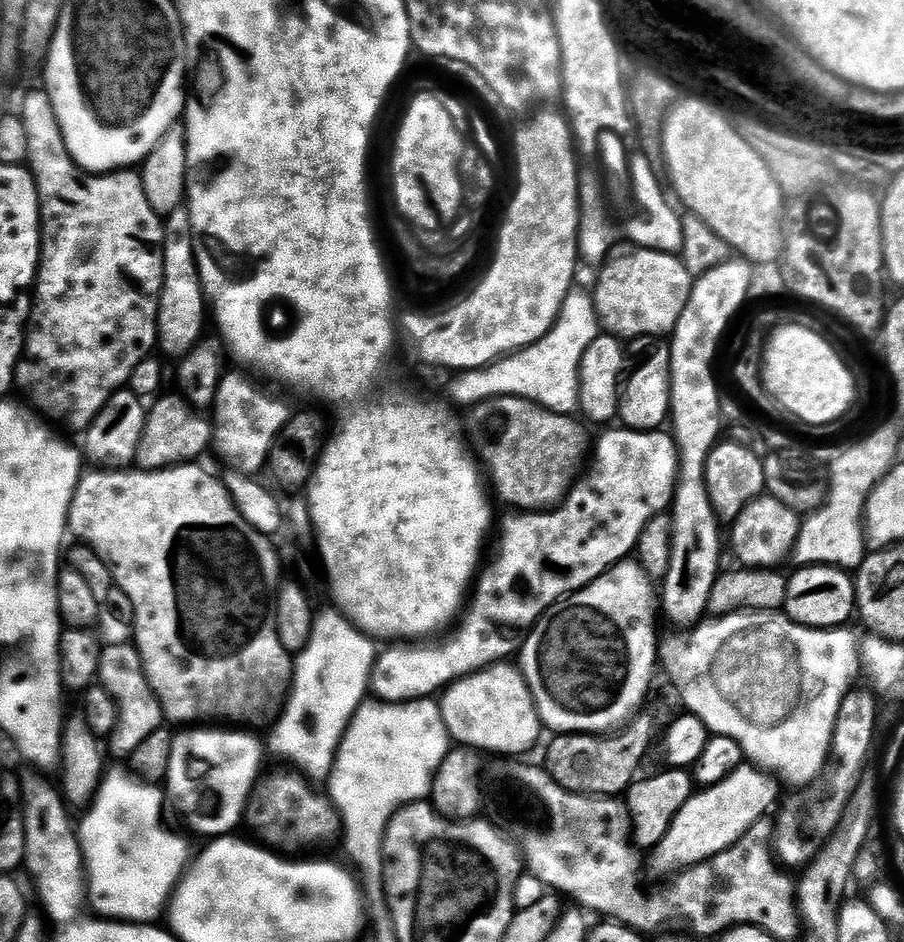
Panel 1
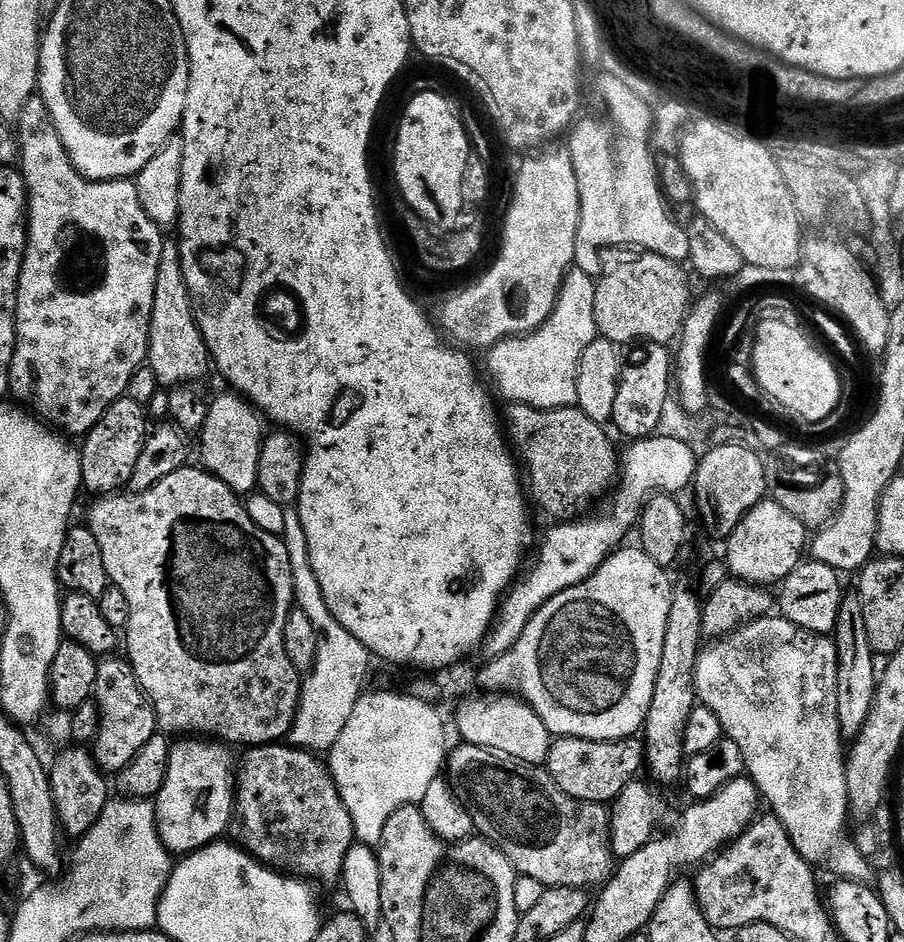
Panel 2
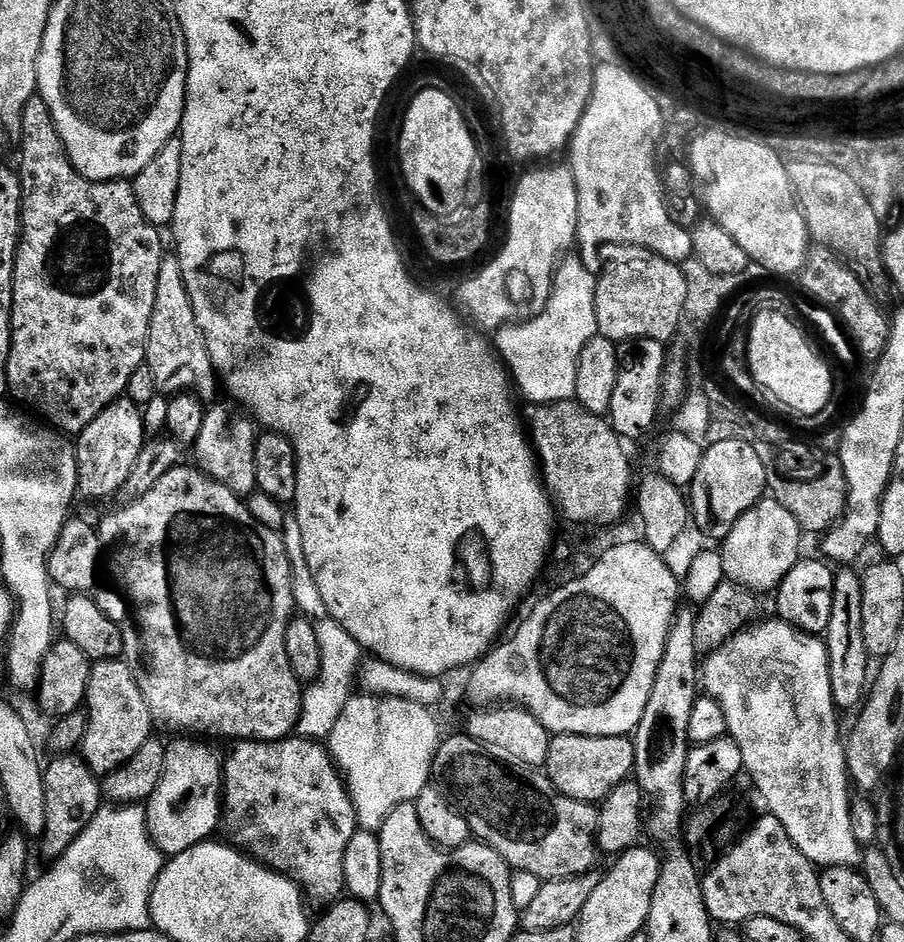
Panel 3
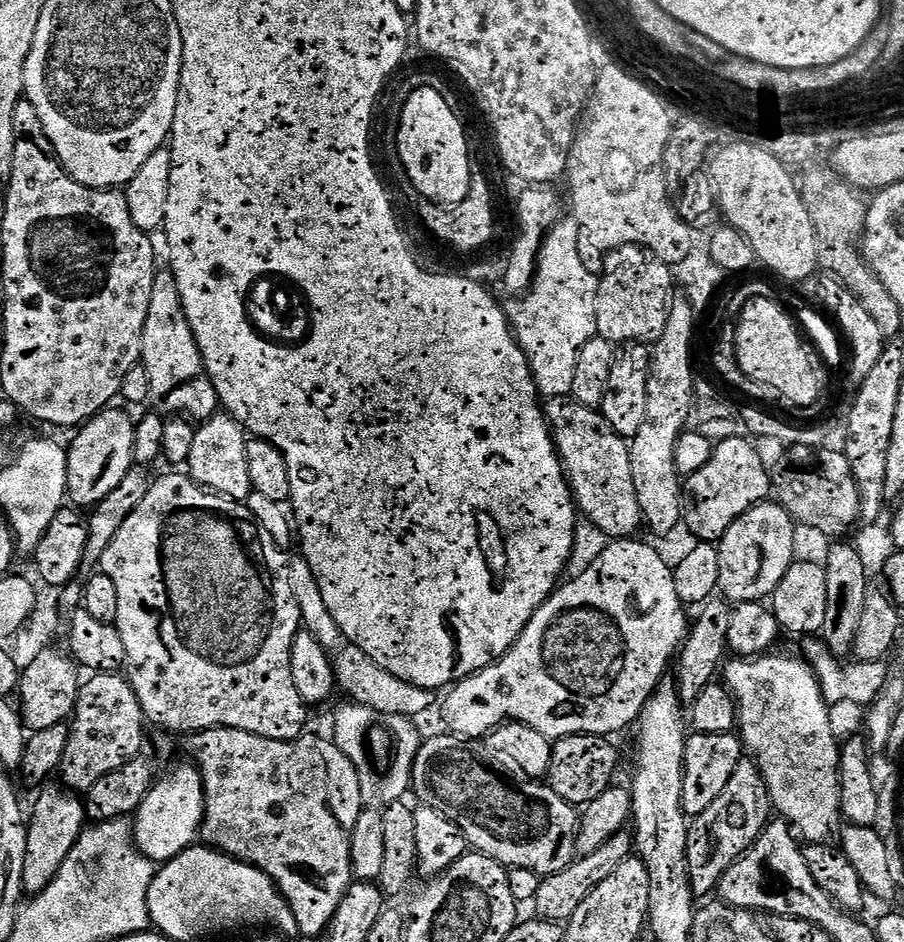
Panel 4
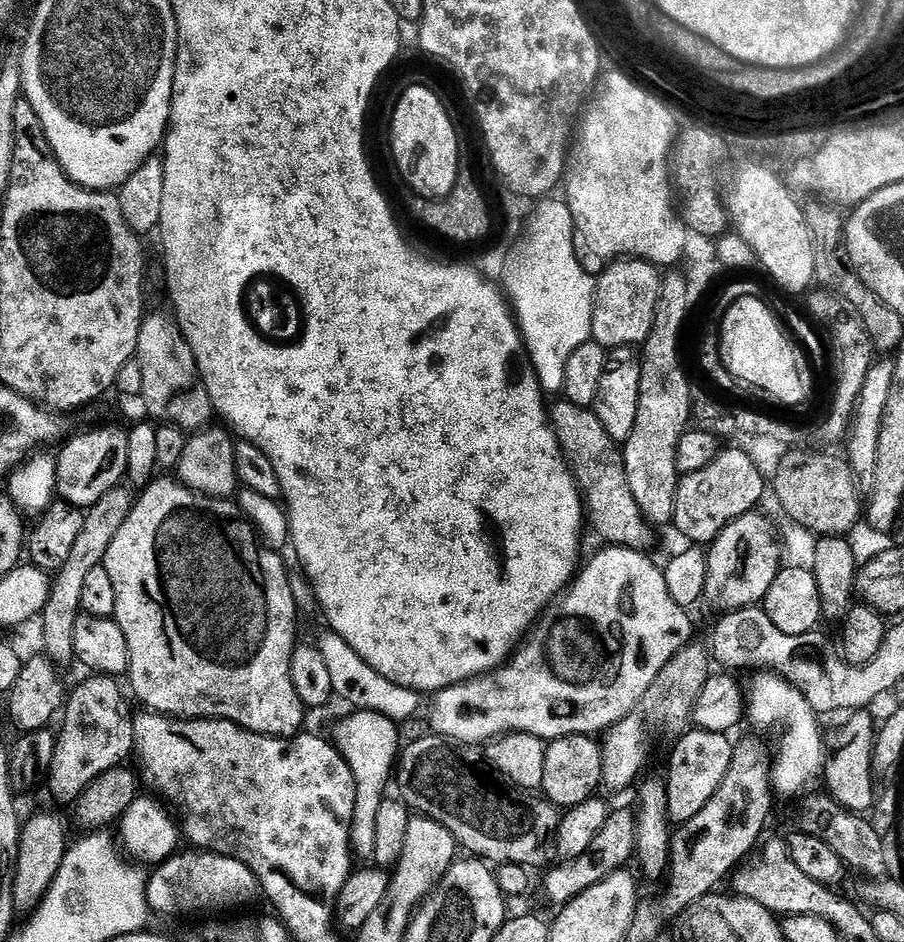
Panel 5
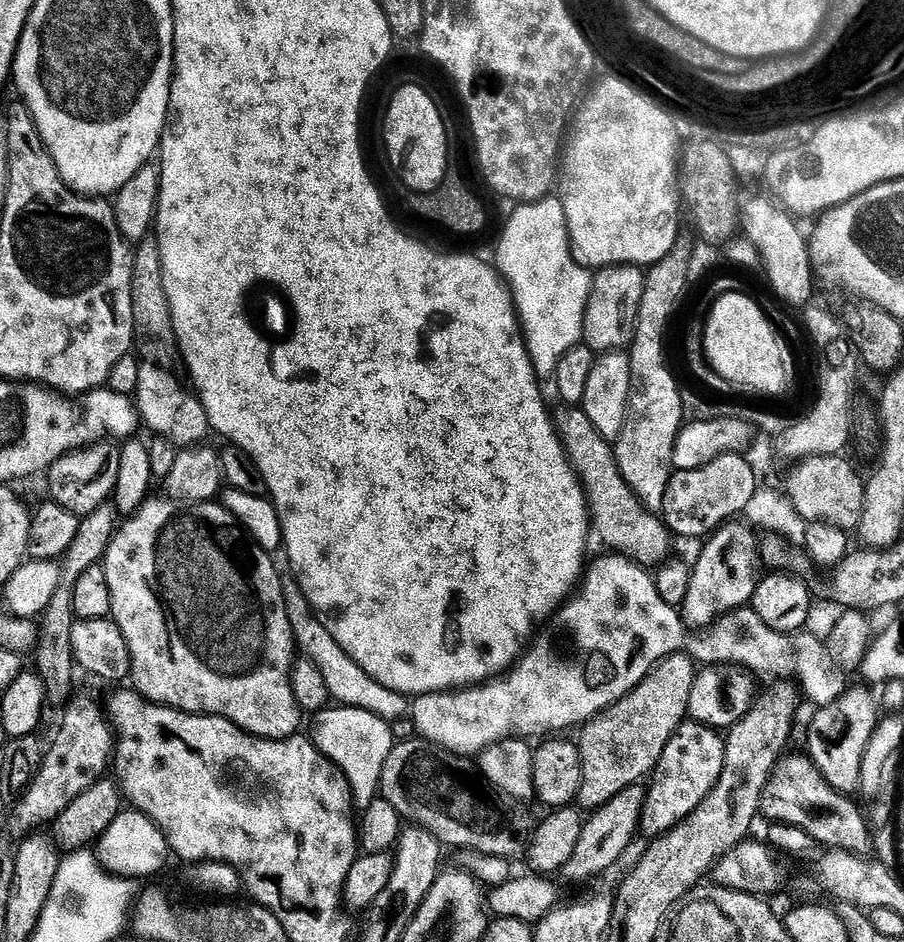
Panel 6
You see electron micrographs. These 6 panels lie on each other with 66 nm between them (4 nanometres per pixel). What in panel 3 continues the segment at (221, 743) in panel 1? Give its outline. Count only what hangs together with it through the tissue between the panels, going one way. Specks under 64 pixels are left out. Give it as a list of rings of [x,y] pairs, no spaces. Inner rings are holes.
[[[176,738],[176,740],[171,745],[170,743],[167,745],[166,751],[164,753],[164,773],[162,774],[162,778],[158,782],[158,786],[154,790],[154,794],[149,800],[146,802],[146,811],[148,814],[148,833],[152,836],[152,843],[155,844],[158,851],[163,852],[165,857],[171,858],[173,856],[178,856],[183,852],[190,850],[198,846],[199,844],[205,843],[209,839],[208,836],[212,831],[219,829],[222,824],[222,760],[218,755],[215,756],[214,753],[211,752],[210,749],[207,748],[207,743],[197,742],[192,738]]]

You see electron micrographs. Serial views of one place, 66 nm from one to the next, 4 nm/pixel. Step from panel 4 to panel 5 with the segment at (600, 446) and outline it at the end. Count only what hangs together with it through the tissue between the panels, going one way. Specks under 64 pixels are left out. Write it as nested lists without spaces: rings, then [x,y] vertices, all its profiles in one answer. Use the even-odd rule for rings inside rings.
[[[559,403],[551,405],[550,427],[576,478],[590,524],[596,527],[605,545],[648,550],[652,544],[653,529],[647,524],[638,502],[634,502],[634,494],[630,494],[624,461],[617,445],[615,448],[608,437],[609,429],[593,411],[579,408],[577,404]]]

